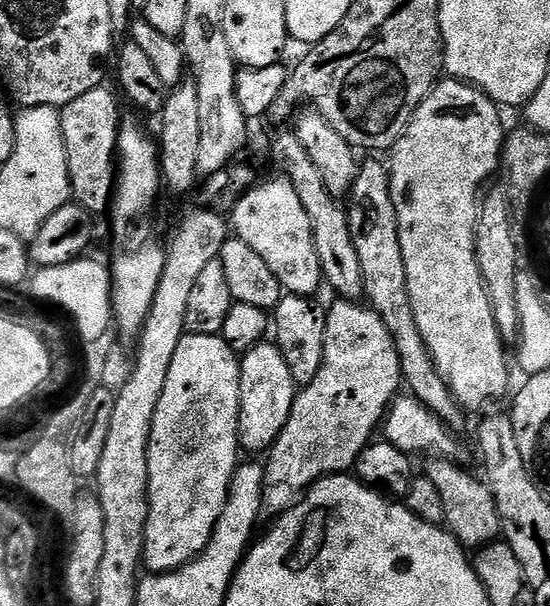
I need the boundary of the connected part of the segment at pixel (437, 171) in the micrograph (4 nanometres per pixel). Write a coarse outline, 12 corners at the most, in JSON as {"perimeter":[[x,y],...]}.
{"perimeter":[[444,78],[391,149],[410,306],[469,413],[508,392],[476,257],[501,109]]}

